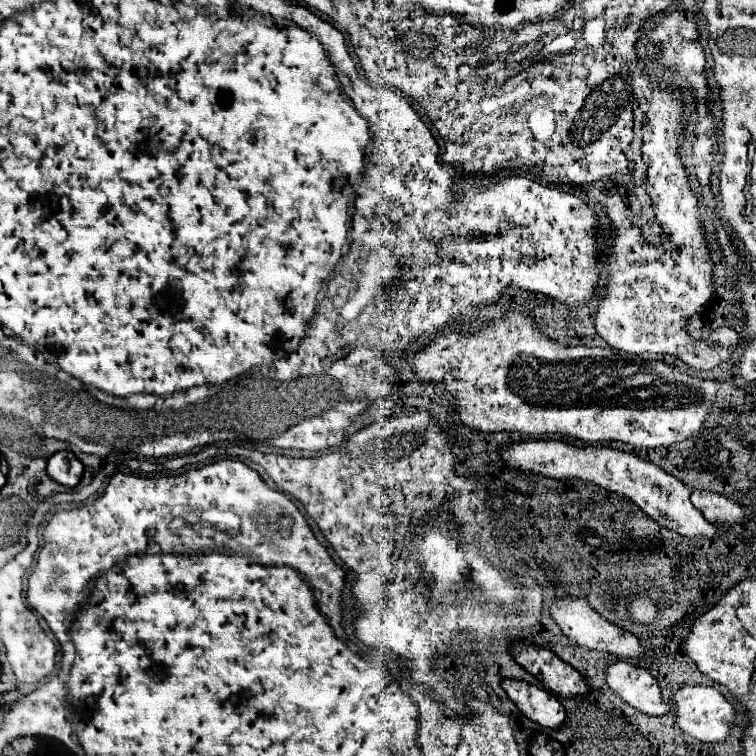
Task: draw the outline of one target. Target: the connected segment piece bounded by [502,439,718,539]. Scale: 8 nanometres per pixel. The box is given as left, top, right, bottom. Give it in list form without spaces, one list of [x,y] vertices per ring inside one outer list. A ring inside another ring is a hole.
[[[522,441],[508,449],[502,449],[502,459],[518,469],[540,473],[544,477],[554,479],[584,479],[592,481],[608,491],[616,491],[628,499],[632,499],[648,517],[652,517],[662,527],[682,535],[682,537],[706,537],[714,539],[718,537],[718,529],[710,525],[702,513],[690,503],[690,489],[666,473],[664,469],[638,459],[632,453],[614,451],[606,447],[572,447],[564,441]]]

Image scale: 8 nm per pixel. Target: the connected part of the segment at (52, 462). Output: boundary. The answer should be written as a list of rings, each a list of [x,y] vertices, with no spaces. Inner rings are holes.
[[[70,451],[54,453],[48,459],[48,477],[64,487],[76,487],[82,477],[82,463]]]

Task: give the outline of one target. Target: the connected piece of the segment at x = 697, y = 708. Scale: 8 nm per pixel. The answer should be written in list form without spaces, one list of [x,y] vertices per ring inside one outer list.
[[[682,687],[674,693],[672,701],[678,707],[678,725],[684,733],[708,743],[724,743],[728,739],[736,721],[736,709],[720,691],[714,687]]]

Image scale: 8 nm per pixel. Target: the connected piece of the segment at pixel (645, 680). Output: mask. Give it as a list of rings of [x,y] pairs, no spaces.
[[[618,661],[606,669],[606,683],[628,705],[646,715],[662,717],[670,711],[670,705],[662,701],[662,689],[658,687],[656,679],[642,667]]]

